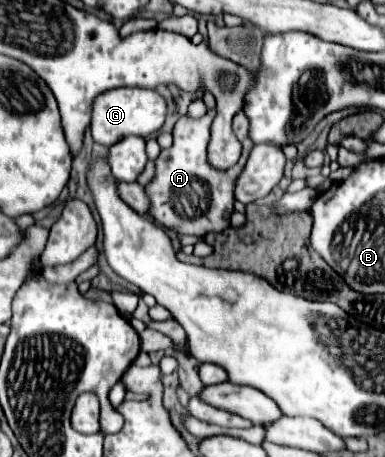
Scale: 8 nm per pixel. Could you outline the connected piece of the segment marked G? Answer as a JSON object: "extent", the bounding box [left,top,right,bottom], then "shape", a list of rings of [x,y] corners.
{"extent":[90,87,166,145],"shape":[[[120,87],[100,93],[92,105],[92,123],[90,133],[96,143],[100,145],[114,145],[116,141],[128,135],[148,137],[156,133],[166,119],[166,101],[154,89],[140,89],[140,87]]]}

